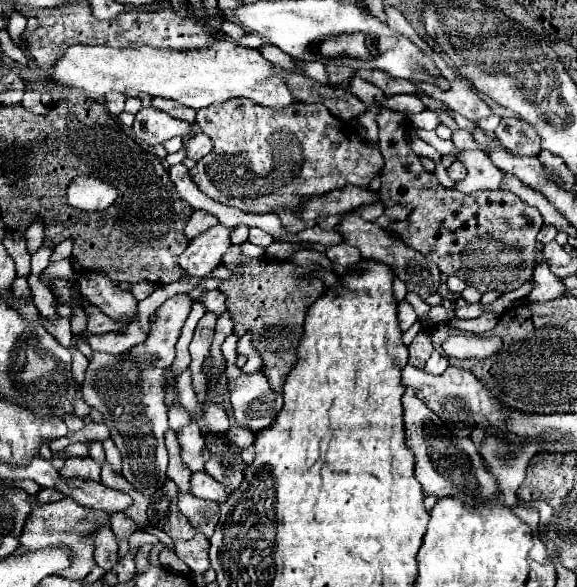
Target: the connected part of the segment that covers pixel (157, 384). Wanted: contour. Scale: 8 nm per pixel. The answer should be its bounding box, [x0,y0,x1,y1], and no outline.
[81,294,193,496]

